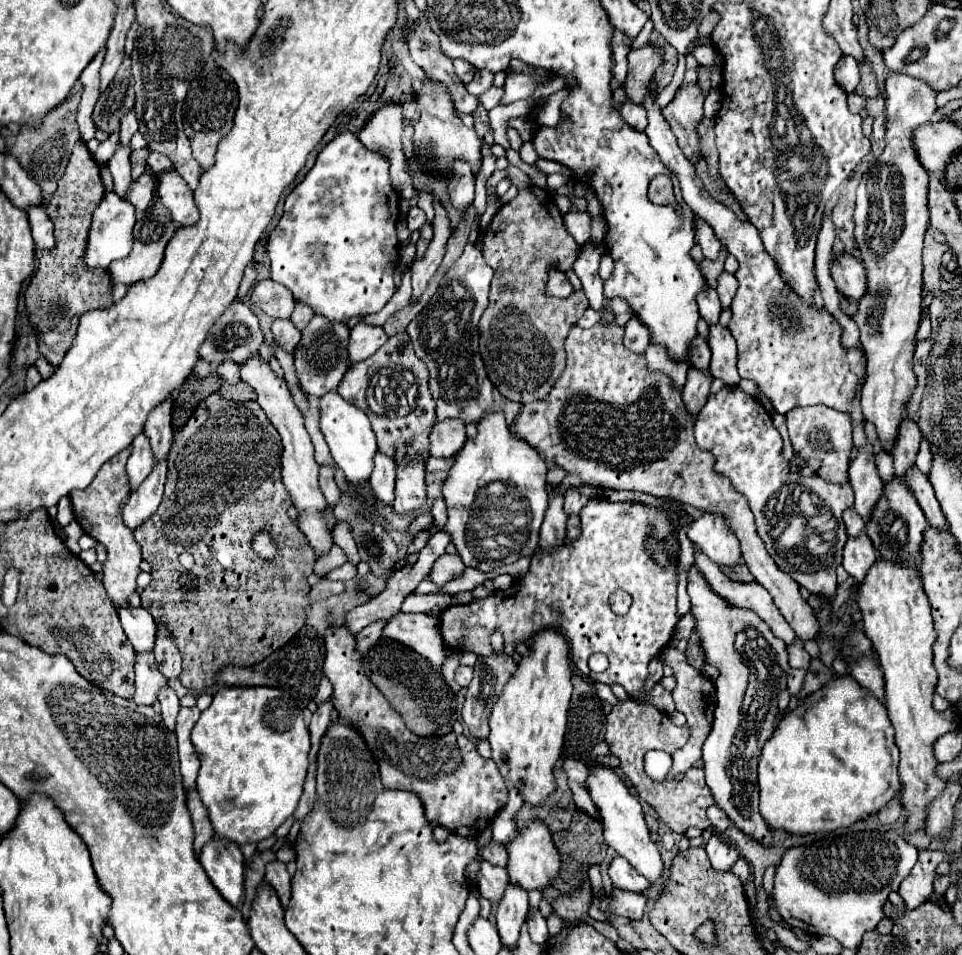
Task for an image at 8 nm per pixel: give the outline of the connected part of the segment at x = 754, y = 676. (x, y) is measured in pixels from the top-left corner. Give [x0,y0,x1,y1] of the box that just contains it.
[689,567,787,845]

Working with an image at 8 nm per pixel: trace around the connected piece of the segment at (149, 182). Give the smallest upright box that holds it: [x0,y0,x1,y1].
[127,173,155,211]

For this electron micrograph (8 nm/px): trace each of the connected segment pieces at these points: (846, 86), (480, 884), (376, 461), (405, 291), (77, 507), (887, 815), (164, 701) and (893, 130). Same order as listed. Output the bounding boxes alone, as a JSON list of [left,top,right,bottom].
[[835,57,859,93],[477,861,507,901],[371,451,395,503],[362,273,411,325],[69,447,141,607],[877,793,903,823],[157,687,179,729],[855,71,935,453]]

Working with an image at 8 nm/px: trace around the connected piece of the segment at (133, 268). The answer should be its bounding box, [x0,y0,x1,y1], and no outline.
[109,211,177,285]

